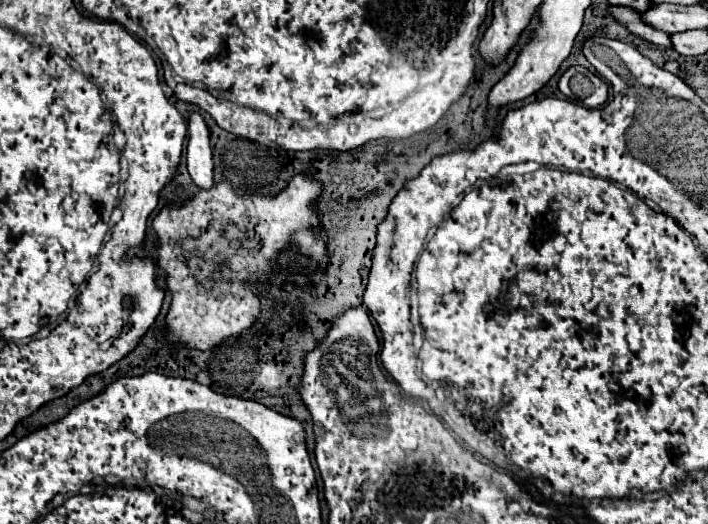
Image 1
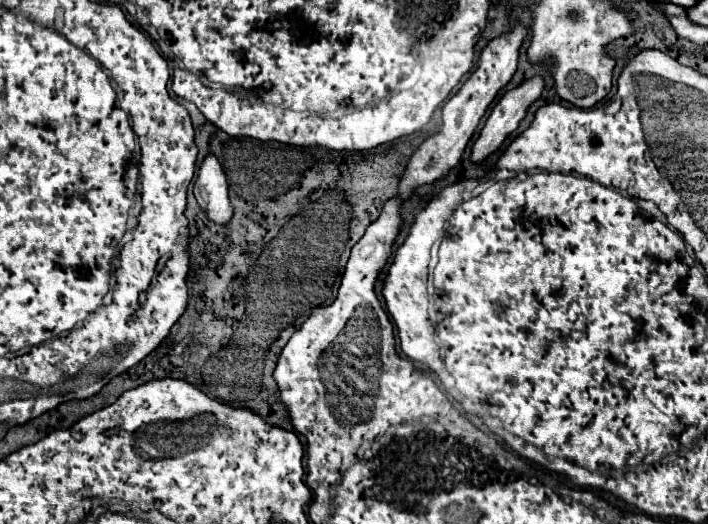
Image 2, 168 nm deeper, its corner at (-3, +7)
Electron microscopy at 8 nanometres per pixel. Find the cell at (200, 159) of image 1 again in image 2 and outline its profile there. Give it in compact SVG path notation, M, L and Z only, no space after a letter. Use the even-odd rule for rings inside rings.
M214 154L204 156L198 178L194 184L194 196L206 210L208 218L218 224L228 224L232 216L232 204L228 200L228 184L222 166Z

